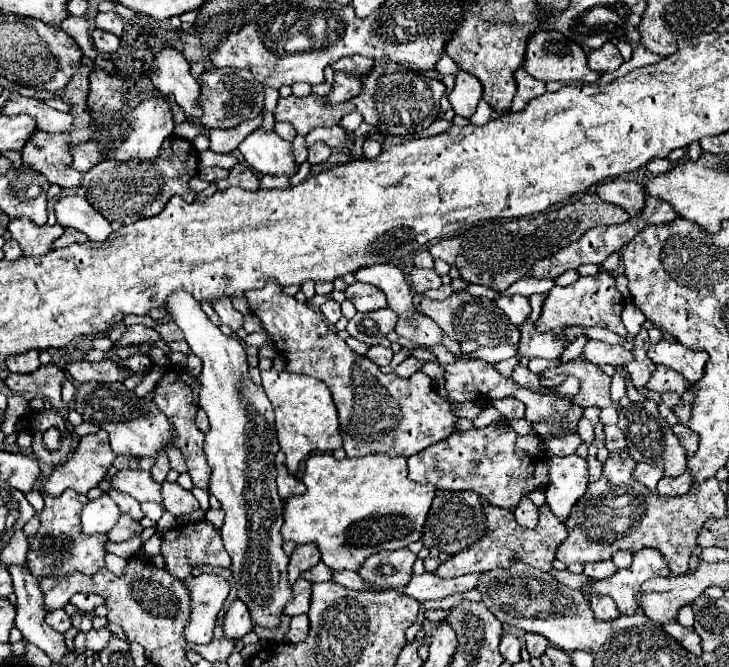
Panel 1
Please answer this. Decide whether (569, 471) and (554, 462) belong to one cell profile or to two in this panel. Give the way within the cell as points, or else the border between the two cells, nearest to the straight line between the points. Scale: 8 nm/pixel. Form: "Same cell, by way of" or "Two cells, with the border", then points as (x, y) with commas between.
Same cell, by way of (562, 464)

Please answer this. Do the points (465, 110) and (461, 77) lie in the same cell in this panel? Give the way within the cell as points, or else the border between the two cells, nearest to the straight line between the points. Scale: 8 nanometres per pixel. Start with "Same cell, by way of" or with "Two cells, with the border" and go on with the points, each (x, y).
Same cell, by way of (461, 85)

